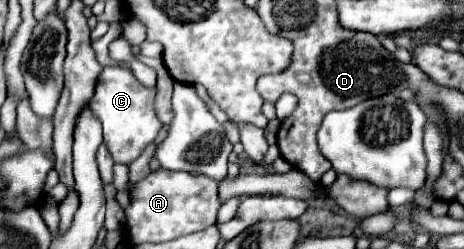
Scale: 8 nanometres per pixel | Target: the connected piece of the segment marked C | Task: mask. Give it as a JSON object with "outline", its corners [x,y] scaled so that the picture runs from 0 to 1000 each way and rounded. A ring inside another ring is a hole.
{"outline":[[[226,269],[209,317],[196,454],[222,494],[222,574],[248,655],[278,663],[334,566],[351,494],[334,454],[334,357],[304,341],[278,277]]]}

